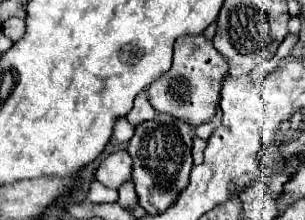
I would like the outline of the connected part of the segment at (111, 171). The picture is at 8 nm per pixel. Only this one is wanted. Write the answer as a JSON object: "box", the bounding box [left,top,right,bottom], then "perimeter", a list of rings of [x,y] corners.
{"box":[96,149,132,187],"perimeter":[[[118,149],[110,153],[100,167],[96,169],[96,179],[106,187],[120,187],[126,179],[130,179],[132,173],[132,157],[126,149]]]}

